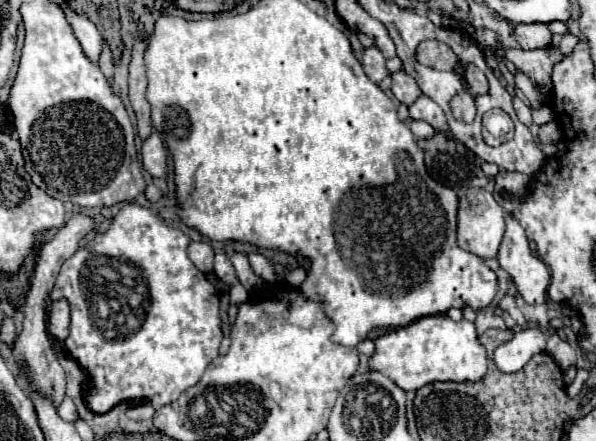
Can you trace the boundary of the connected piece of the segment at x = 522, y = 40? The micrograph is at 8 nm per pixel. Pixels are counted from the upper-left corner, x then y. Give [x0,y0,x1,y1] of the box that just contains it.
[515,24,551,50]

